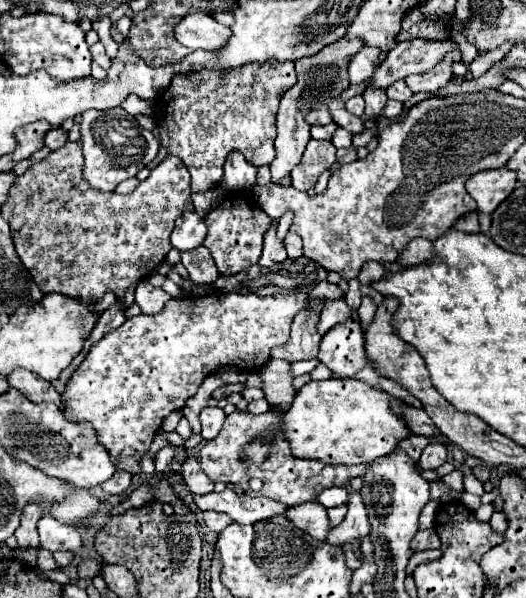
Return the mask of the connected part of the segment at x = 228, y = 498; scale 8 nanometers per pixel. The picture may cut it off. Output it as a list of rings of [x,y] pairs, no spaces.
[[[224,489],[222,493],[208,493],[208,495],[192,495],[194,503],[202,511],[222,511],[228,513],[236,523],[252,525],[262,519],[270,519],[274,515],[286,515],[288,507],[280,501],[268,497],[252,497],[252,495],[236,495],[232,489]]]

